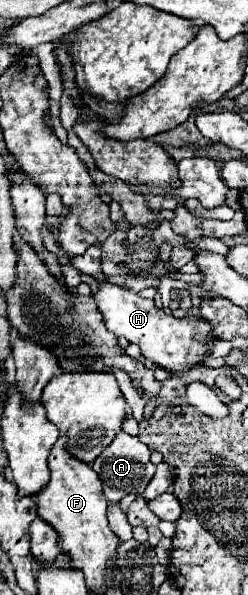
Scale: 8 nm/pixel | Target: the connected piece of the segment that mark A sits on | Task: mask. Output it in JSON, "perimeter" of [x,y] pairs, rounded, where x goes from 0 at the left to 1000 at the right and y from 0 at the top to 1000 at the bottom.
{"perimeter":[[[480,724],[456,738],[456,745],[375,775],[375,788],[391,792],[399,805],[423,815],[423,832],[448,842],[480,842],[512,829],[577,829],[601,815],[609,802],[625,798],[625,782],[601,775],[601,751],[560,741],[560,734],[528,734],[496,724]]]}

